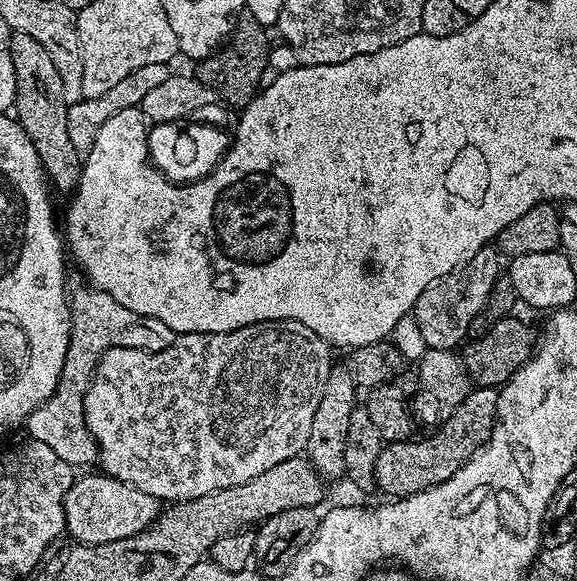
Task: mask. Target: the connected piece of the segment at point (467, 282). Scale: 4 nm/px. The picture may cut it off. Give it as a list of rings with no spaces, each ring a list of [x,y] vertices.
[[[496,248],[480,249],[474,257],[428,285],[423,295],[419,295],[413,304],[411,319],[419,327],[419,335],[423,335],[426,347],[456,350],[470,336],[473,320],[484,311],[489,296],[497,289],[497,278],[503,273],[503,261],[501,265],[500,260],[502,258]]]

